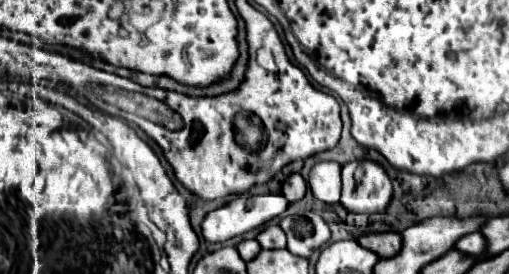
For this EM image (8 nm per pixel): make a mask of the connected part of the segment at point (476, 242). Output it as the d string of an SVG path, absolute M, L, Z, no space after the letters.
M474 232L474 234L466 236L466 240L458 240L456 248L458 248L458 250L462 250L462 252L470 252L472 256L482 258L482 256L486 254L488 240L486 240L486 236L484 236L482 232Z

